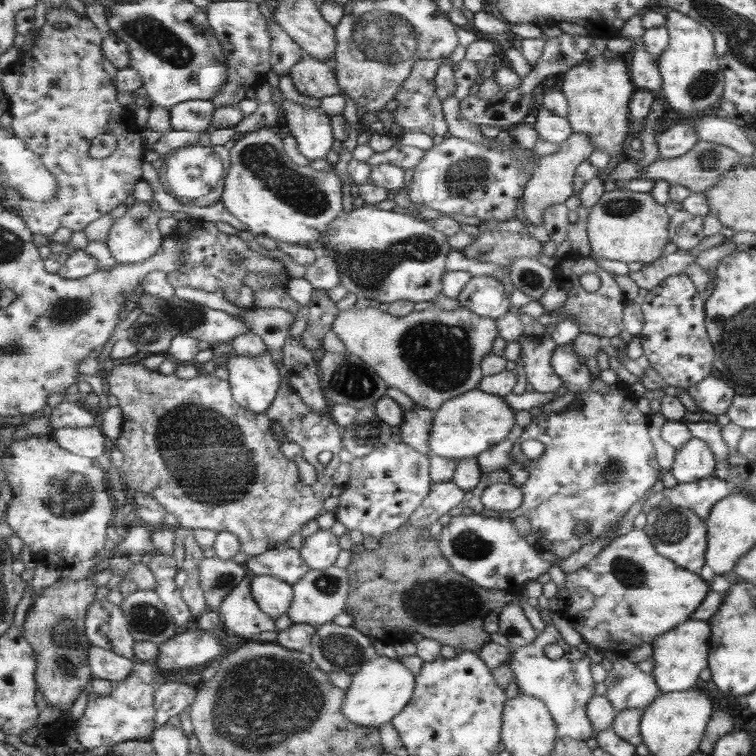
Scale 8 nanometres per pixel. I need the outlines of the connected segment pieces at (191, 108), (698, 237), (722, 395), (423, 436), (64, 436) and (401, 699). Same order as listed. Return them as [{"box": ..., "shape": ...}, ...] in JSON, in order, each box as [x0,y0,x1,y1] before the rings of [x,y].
[{"box":[170,100,215,132],"shape":[[[186,100],[170,107],[172,128],[178,131],[202,132],[209,128],[215,104],[212,100]]]},{"box":[667,209,705,251],"shape":[[[683,209],[673,212],[667,225],[669,242],[685,251],[693,249],[705,237],[702,233],[702,218]]]},{"box":[685,376,733,414],"shape":[[[707,376],[700,382],[693,384],[685,391],[696,402],[696,405],[707,414],[723,414],[733,398],[733,389],[729,388],[723,381]]]},{"box":[398,405,434,456],"shape":[[[417,405],[405,411],[403,422],[400,424],[398,439],[413,445],[419,452],[427,456],[433,454],[429,441],[431,436],[434,412],[426,406]]]},{"box":[51,426,110,461],"shape":[[[100,426],[89,428],[58,428],[54,429],[51,432],[51,435],[59,441],[59,444],[61,444],[63,448],[66,448],[75,454],[92,458],[94,461],[95,458],[99,458],[99,456],[103,456],[103,454],[108,456],[110,442],[103,434],[103,431],[101,431]]]},{"box":[342,656,416,727],"shape":[[[385,656],[366,662],[352,677],[342,711],[349,721],[363,727],[380,727],[393,722],[411,702],[416,687],[416,675],[408,670],[407,665],[401,664],[397,658]]]}]

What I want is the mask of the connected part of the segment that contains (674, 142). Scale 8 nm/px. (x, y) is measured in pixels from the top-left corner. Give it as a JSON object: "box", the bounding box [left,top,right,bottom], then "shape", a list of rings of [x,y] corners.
{"box":[654,121,697,158],"shape":[[[680,121],[665,128],[654,138],[659,158],[675,158],[685,154],[697,141],[694,128],[687,121]]]}

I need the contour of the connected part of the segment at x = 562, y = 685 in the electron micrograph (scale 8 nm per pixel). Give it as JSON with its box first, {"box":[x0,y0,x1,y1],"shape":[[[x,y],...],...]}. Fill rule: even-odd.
{"box":[510,625,597,740],"shape":[[[545,625],[534,643],[515,647],[510,666],[519,692],[539,697],[546,705],[551,720],[557,726],[557,736],[584,740],[592,737],[595,732],[586,714],[587,701],[597,695],[595,676],[591,676],[591,664],[595,664],[595,660],[587,656],[587,651],[579,652],[575,644],[567,644],[567,640],[563,640],[563,632],[559,632],[559,628]],[[551,644],[557,644],[563,649],[560,658],[551,660],[551,656],[547,656],[547,648],[551,648]]]}

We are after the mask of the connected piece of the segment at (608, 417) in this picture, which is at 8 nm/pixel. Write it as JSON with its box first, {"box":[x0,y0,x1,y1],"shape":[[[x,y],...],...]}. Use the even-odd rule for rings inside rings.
{"box":[463,343,659,560],"shape":[[[572,343],[557,345],[551,355],[550,365],[555,375],[563,381],[564,389],[573,392],[580,405],[578,407],[569,405],[559,412],[541,411],[523,429],[521,436],[514,442],[512,459],[524,466],[529,474],[527,481],[523,484],[515,483],[506,468],[497,472],[484,473],[480,483],[472,491],[466,493],[463,503],[485,516],[499,516],[505,520],[513,520],[519,516],[529,519],[530,532],[535,536],[539,550],[551,552],[563,560],[597,535],[602,535],[615,525],[615,522],[619,522],[629,510],[629,506],[635,504],[653,486],[659,476],[659,466],[655,461],[653,445],[647,435],[648,418],[634,405],[634,399],[638,395],[636,388],[618,382],[615,385],[605,386],[599,378],[591,378],[589,370],[584,365],[584,359],[575,352]],[[525,440],[538,440],[543,444],[543,452],[538,459],[529,459],[523,454],[521,444]],[[499,482],[512,484],[523,492],[524,501],[517,510],[493,510],[483,504],[481,498],[483,491],[488,486]],[[577,523],[585,523],[588,528],[584,535],[577,536],[577,533],[574,533]]]}

